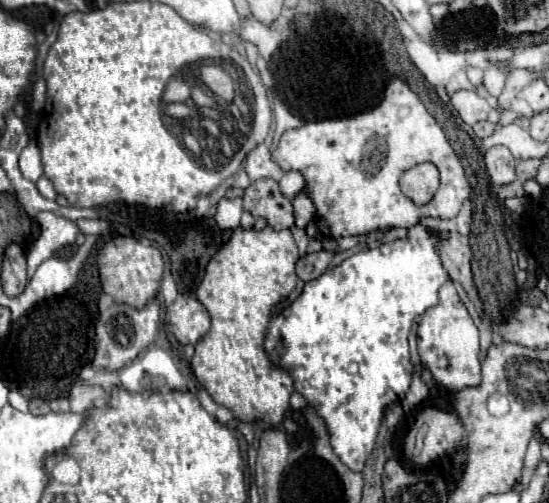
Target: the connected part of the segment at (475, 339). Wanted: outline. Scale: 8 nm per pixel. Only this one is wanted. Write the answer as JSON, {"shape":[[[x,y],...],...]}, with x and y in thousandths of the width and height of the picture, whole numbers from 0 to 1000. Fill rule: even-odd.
{"shape":[[[814,559],[800,575],[800,602],[770,622],[760,658],[760,690],[767,718],[778,722],[800,769],[832,781],[847,769],[869,769],[876,761],[872,658],[851,622],[851,610],[836,594],[825,559]]]}

